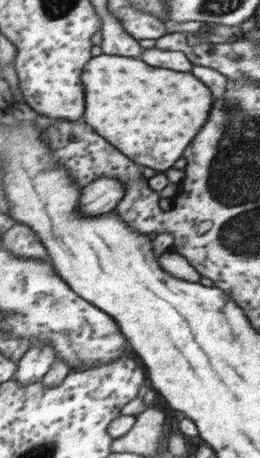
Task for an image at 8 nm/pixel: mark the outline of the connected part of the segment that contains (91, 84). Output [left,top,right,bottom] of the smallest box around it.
[83,52,212,170]

